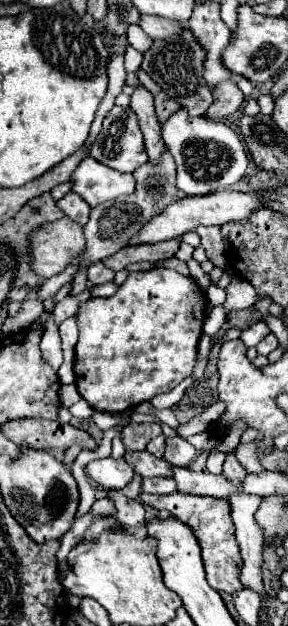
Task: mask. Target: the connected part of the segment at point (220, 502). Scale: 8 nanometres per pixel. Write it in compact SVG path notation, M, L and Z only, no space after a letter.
M173 492L169 496L153 496L153 494L141 494L139 500L143 504L149 504L157 510L165 510L171 516L179 518L181 522L189 524L199 540L201 554L203 554L203 564L207 572L207 582L217 590L217 592L227 592L233 594L243 588L239 582L239 568L243 564L241 554L239 554L239 544L235 540L235 526L231 520L231 506L229 500L225 498L211 498L211 496L189 496L189 494L179 494Z

